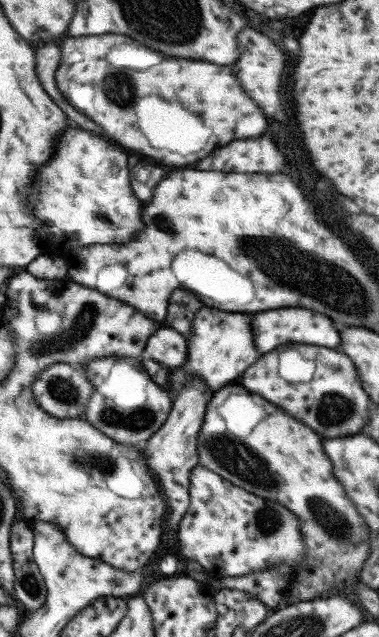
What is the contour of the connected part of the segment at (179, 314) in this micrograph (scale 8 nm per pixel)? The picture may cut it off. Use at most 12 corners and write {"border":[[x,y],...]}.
{"border":[[189,290],[170,299],[165,325],[190,339],[205,304]]}

